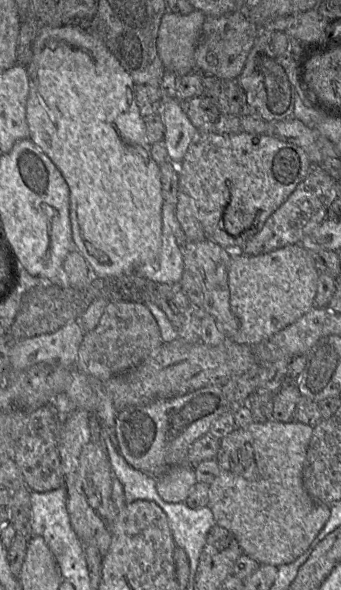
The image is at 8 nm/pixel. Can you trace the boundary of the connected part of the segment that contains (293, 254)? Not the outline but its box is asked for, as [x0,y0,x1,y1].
[228,244,319,346]

